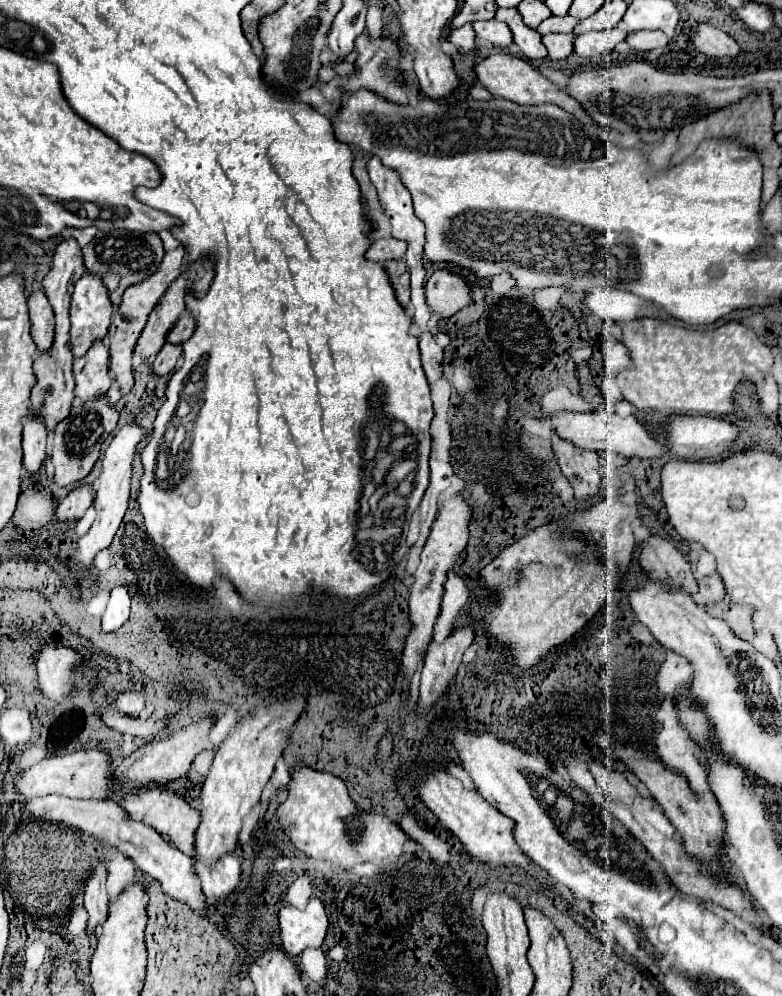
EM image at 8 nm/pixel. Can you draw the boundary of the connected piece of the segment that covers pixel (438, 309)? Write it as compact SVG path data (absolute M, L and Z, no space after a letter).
M437 270L425 282L425 300L433 314L451 318L455 312L471 302L471 288L465 278L447 270Z

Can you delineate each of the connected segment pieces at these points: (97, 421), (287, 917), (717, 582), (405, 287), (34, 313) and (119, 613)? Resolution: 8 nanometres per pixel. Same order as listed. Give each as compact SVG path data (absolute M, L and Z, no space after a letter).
M101 394L97 402L77 402L77 398L73 400L71 414L65 420L61 420L61 424L57 424L53 436L51 462L55 466L55 482L59 486L77 484L91 472L93 464L99 458L101 444L115 430L117 420L119 420L119 412L115 410L115 406L107 402L105 394Z
M311 898L303 910L283 906L279 910L279 932L283 948L291 956L299 956L305 948L319 948L327 934L327 914L321 900Z
M713 572L713 574L705 576L705 578L699 578L697 584L699 584L699 590L693 594L693 600L697 604L705 606L705 604L723 600L723 596L725 596L725 584L721 582L721 576L717 572Z
M391 260L391 262L385 262L383 268L385 268L385 272L387 272L389 280L391 280L397 302L403 308L407 308L409 306L409 272L407 272L407 264Z
M33 290L29 296L29 316L31 316L31 336L39 350L49 350L53 344L55 332L55 316L49 300L45 298L45 290Z
M117 586L111 594L111 600L105 608L103 614L103 630L113 632L125 624L129 618L129 608L131 608L131 594L127 586Z

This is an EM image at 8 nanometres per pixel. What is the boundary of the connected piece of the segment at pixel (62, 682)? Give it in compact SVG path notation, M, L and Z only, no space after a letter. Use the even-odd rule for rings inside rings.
M43 646L37 656L37 674L41 692L53 700L61 702L71 694L73 688L73 666L81 666L83 658L75 650L65 650L65 646Z

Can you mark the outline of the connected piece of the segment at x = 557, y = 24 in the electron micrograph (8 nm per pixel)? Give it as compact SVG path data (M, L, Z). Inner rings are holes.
M565 14L565 16L549 16L545 22L541 22L541 26L537 26L539 34L549 34L549 32L573 32L575 24L579 20Z

